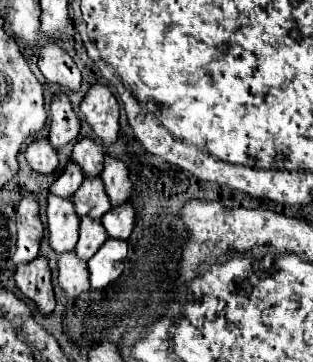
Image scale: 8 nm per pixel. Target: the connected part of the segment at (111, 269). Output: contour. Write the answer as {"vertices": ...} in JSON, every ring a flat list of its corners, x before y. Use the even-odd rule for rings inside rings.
{"vertices":[[107,238,105,244,93,254,89,264,91,286,105,288,113,280,117,280,123,272,123,260,127,258,127,242]]}

